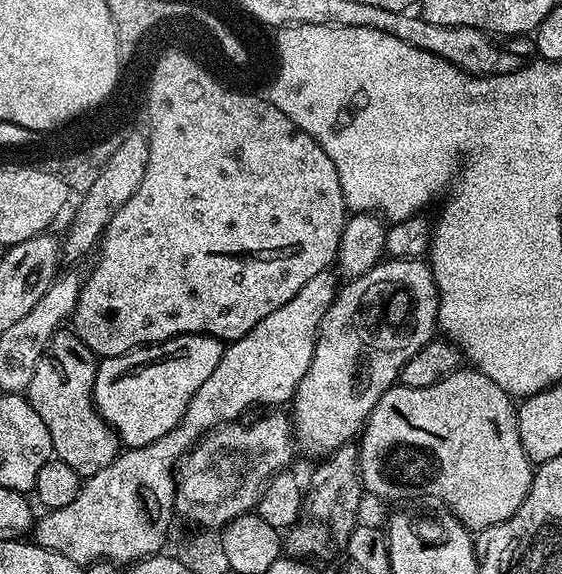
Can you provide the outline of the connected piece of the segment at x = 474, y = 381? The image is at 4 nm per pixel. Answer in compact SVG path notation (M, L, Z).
M469 366L431 386L388 388L359 433L357 457L368 495L381 500L434 496L470 530L511 518L523 506L535 471L519 442L517 413L509 393Z

